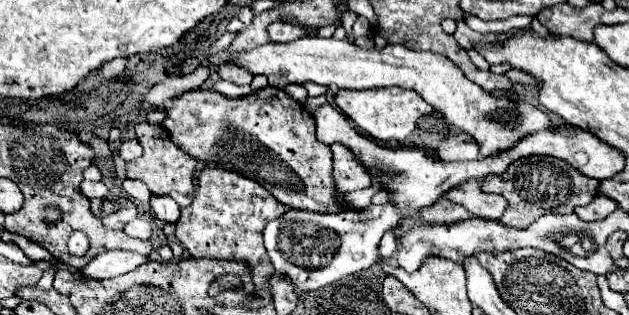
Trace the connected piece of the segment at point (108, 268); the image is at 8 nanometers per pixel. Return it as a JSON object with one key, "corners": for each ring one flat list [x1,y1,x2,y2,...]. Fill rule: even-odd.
{"corners":[[126,249,120,251,104,251,96,255,86,267,80,269,80,275,96,277,96,279,106,279,106,277,120,277,124,273,134,271,136,267,148,263,150,259]]}

